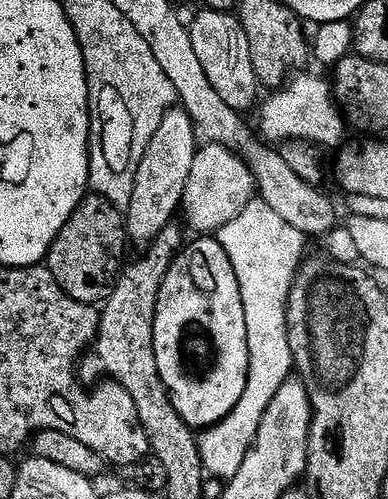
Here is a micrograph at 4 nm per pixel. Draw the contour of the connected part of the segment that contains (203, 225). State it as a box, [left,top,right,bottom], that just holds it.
[181,143,255,234]

